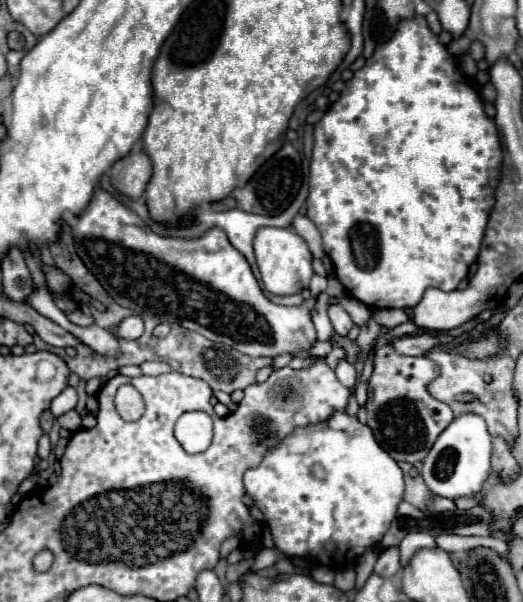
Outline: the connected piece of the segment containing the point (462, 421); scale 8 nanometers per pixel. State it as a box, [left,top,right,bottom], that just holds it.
[421,413,493,497]

